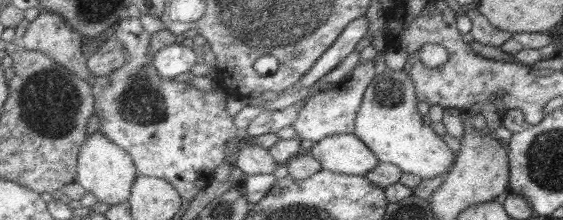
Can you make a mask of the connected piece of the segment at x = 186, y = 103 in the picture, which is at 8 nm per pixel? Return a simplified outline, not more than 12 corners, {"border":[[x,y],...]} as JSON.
{"border":[[139,18],[94,115],[138,174],[182,200],[242,135],[230,94],[160,79]]}

